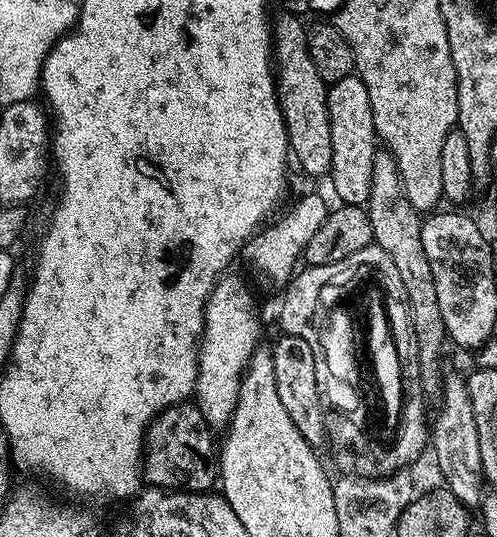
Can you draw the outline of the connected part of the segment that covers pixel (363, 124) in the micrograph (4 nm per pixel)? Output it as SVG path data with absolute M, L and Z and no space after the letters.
M349 76L328 86L328 115L332 145L332 190L346 206L364 206L370 196L374 156L378 149L376 125L370 108L370 92L359 76Z

